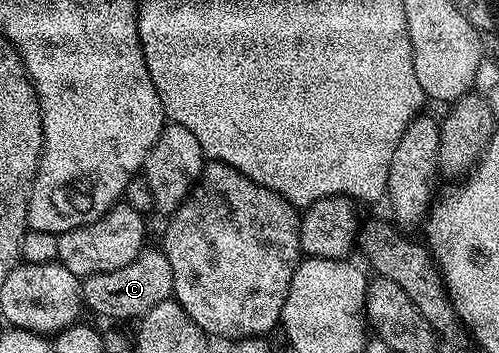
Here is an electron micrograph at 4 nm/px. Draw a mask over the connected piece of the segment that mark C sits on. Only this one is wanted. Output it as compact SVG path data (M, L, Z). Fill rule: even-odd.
M143 249L129 265L113 269L113 273L97 273L82 280L83 302L86 310L96 311L107 319L132 319L138 321L157 305L173 295L173 265L161 249Z

